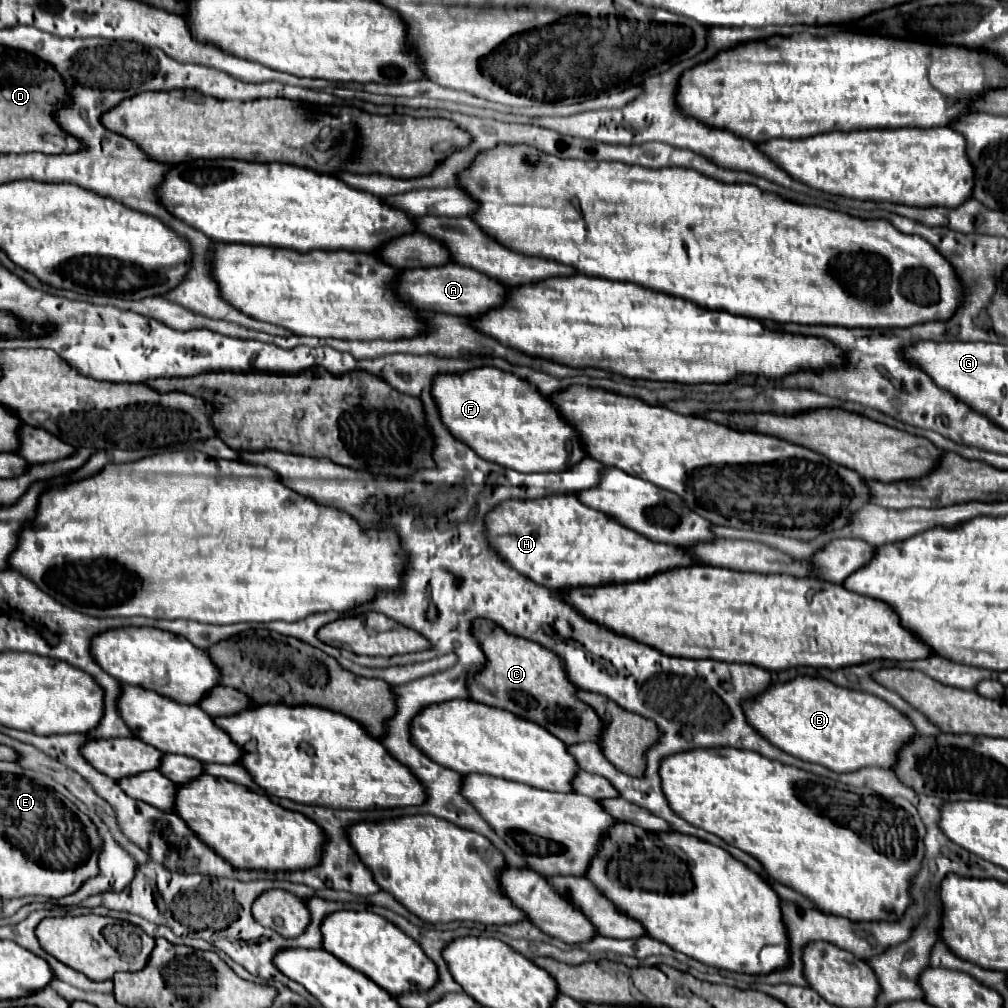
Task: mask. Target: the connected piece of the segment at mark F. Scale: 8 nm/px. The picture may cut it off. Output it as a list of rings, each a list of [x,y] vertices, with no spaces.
[[[496,367],[440,373],[432,379],[432,399],[446,429],[490,463],[520,473],[542,473],[564,471],[586,457],[578,433],[558,415],[550,399],[512,373]]]

